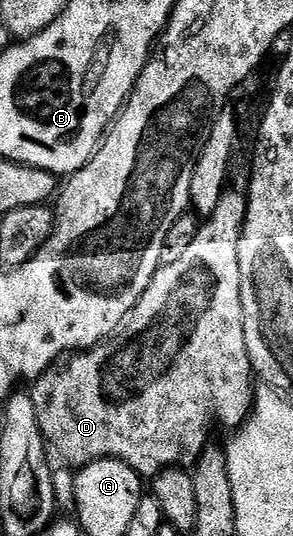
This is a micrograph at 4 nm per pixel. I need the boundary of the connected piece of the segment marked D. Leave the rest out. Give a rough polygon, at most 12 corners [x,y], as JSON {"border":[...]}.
{"border":[[237,176],[118,332],[30,385],[64,465],[140,477],[238,430]]}

